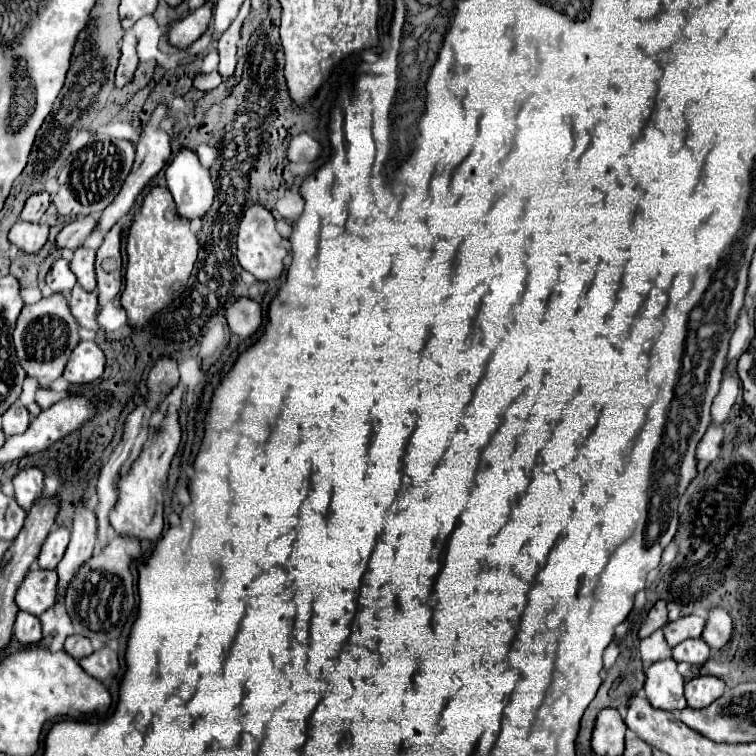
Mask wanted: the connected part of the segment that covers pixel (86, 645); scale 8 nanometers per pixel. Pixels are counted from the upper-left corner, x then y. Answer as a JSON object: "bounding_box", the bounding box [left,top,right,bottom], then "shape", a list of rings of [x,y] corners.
{"bounding_box":[64,634,94,660],"shape":[[[72,634],[72,636],[66,638],[64,650],[66,650],[72,658],[80,660],[80,658],[92,654],[92,652],[94,652],[94,646],[92,646],[92,642],[90,642],[88,638],[84,638],[84,636],[80,636],[80,634]]]}

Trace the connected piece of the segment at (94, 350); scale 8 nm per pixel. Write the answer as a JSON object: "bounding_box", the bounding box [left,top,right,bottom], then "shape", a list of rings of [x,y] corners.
{"bounding_box":[62,340,104,384],"shape":[[[82,340],[74,348],[62,376],[72,384],[88,384],[100,378],[102,372],[104,372],[104,352],[96,346],[96,342]]]}

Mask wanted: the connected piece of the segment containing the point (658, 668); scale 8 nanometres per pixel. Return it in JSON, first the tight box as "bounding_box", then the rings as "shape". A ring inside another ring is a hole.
{"bounding_box":[644,658,686,712],"shape":[[[672,658],[660,660],[646,670],[644,692],[654,708],[670,712],[686,708],[684,678],[676,670],[676,662]]]}

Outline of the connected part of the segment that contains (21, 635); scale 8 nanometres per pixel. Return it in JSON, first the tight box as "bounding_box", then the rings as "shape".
{"bounding_box":[14,612,42,646],"shape":[[[18,612],[14,624],[14,636],[20,640],[22,646],[38,644],[42,640],[42,626],[38,616],[32,616],[28,612]]]}

